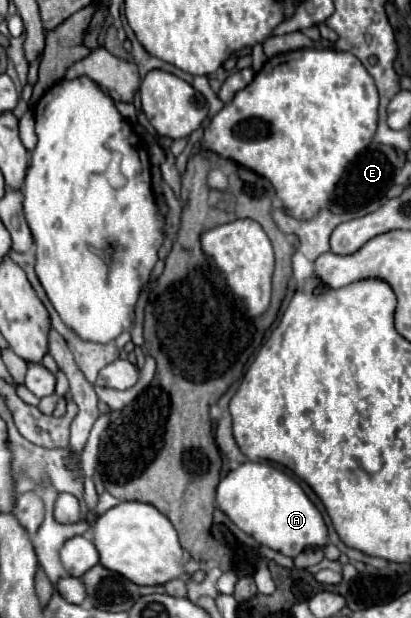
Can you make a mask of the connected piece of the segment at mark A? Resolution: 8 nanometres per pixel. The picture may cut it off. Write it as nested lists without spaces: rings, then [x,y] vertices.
[[[243,462],[231,470],[217,486],[217,504],[237,528],[281,554],[295,558],[305,548],[327,544],[327,526],[321,512],[295,480],[267,464]]]

